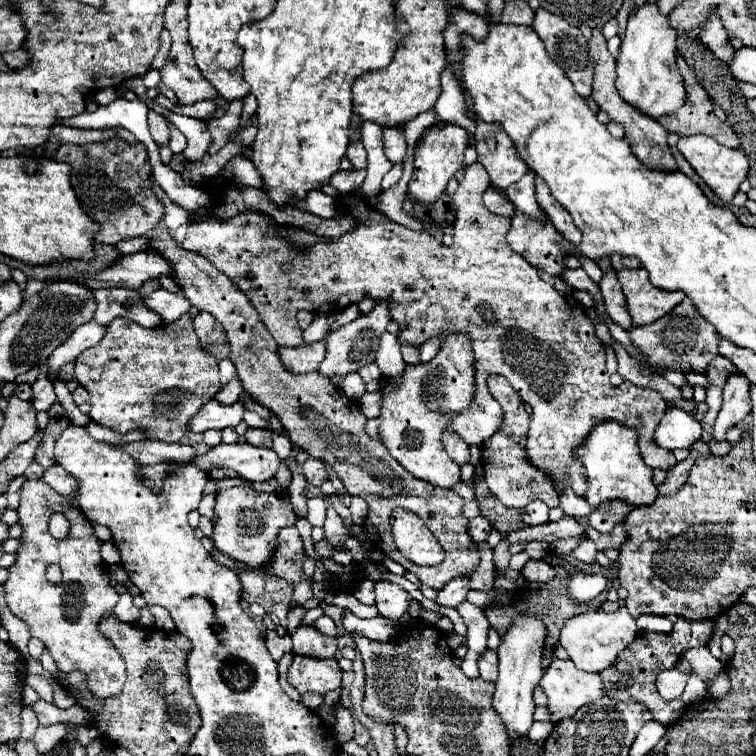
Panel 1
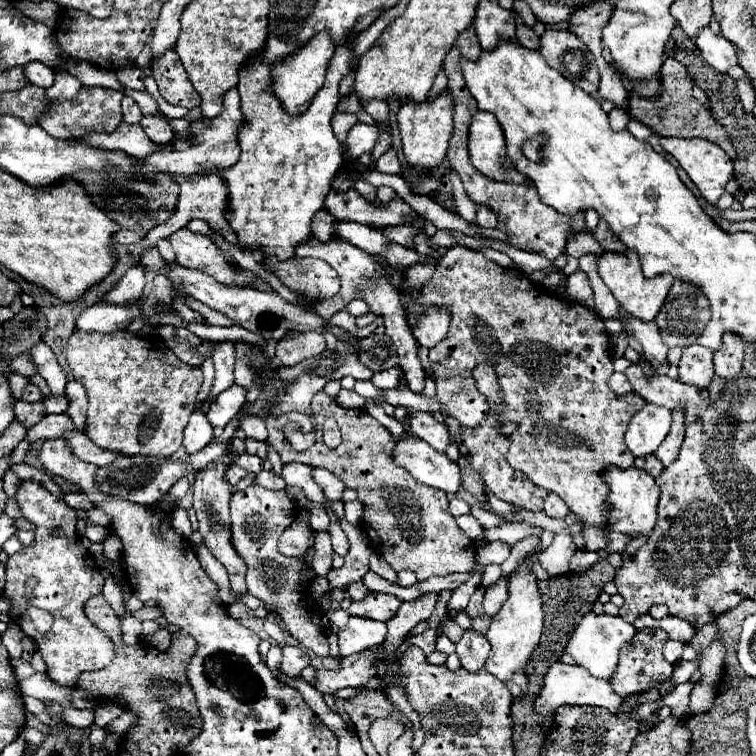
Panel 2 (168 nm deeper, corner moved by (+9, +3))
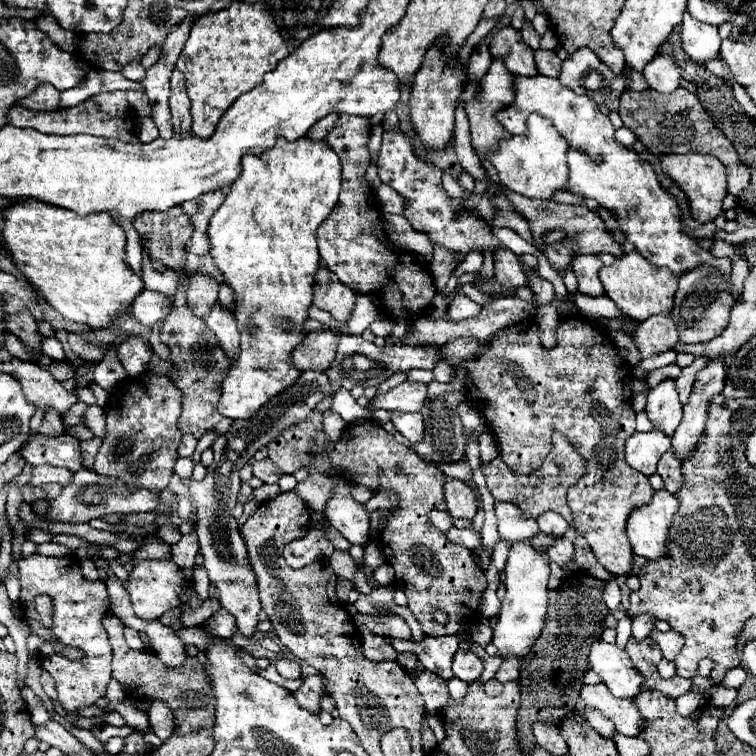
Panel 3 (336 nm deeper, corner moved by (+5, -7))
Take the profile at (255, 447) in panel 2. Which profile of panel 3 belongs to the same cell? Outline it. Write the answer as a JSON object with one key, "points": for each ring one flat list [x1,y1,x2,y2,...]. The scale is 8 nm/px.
{"points":[[260,460,252,464,252,472,258,480,266,482,266,484,274,484,280,480,280,470,276,468,276,464,272,464,272,460]]}

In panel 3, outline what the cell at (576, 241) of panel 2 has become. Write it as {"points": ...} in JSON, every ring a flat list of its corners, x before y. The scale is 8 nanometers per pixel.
{"points":[[580,254,574,264,574,274,578,278,578,290,586,296,604,296,604,288,598,278,598,270,602,268,602,260,592,254]]}

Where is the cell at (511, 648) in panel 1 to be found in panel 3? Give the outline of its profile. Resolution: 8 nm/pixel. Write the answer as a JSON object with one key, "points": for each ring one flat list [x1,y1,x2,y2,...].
{"points":[[520,540,512,544,506,562,506,598,502,600,502,610,498,614,498,624,492,638,492,644,502,652,502,656,512,652,522,658,528,654,528,648,534,644,536,636,540,636,548,604,548,576,550,568,546,552,536,550,532,540]]}

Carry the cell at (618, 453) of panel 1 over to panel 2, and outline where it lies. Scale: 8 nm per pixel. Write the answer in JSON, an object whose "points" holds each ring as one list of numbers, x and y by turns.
{"points":[[608,466,608,470,602,470,602,480,608,486,608,530,612,532,622,532,628,536,634,534,650,534,650,530,656,524,656,502,660,496,660,488,656,486,654,480,648,480,644,470,638,468,628,468,620,470,616,466]]}

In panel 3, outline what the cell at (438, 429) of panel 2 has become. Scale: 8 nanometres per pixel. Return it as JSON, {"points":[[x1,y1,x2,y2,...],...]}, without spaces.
{"points":[[392,412,390,414,390,422,394,424,394,428,410,440,410,444,420,442,420,436,424,434,424,422,420,412,416,414,406,414,406,412]]}

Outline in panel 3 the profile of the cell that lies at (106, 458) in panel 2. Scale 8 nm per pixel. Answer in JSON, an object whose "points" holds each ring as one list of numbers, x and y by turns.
{"points":[[32,434,30,440,20,448,20,456,30,466,52,464,52,466,68,468,70,472,76,472,82,468,80,442,78,442,78,438,72,438,68,434,62,434,56,438]]}

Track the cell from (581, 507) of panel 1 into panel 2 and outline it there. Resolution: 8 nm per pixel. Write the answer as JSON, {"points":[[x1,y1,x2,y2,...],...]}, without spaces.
{"points":[[550,492,548,498,546,498,546,502,544,502,544,512,548,516,552,516,552,518,564,518,570,510,568,510,568,506,562,502,562,498,558,494]]}

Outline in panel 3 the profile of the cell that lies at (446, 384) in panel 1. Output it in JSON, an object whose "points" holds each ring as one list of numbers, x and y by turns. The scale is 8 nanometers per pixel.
{"points":[[450,478,450,482,446,482,446,486,444,486,444,494,446,494,448,512,454,518,474,520,474,516,478,512,478,498,466,482]]}

